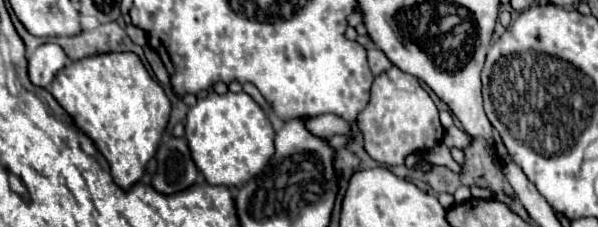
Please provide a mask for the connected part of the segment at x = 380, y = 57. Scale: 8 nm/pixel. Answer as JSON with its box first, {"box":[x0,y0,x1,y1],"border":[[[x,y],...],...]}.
{"box":[367,49,391,75],"border":[[[367,49],[367,61],[369,61],[369,67],[371,67],[373,75],[385,73],[391,67],[391,61],[379,49]]]}

